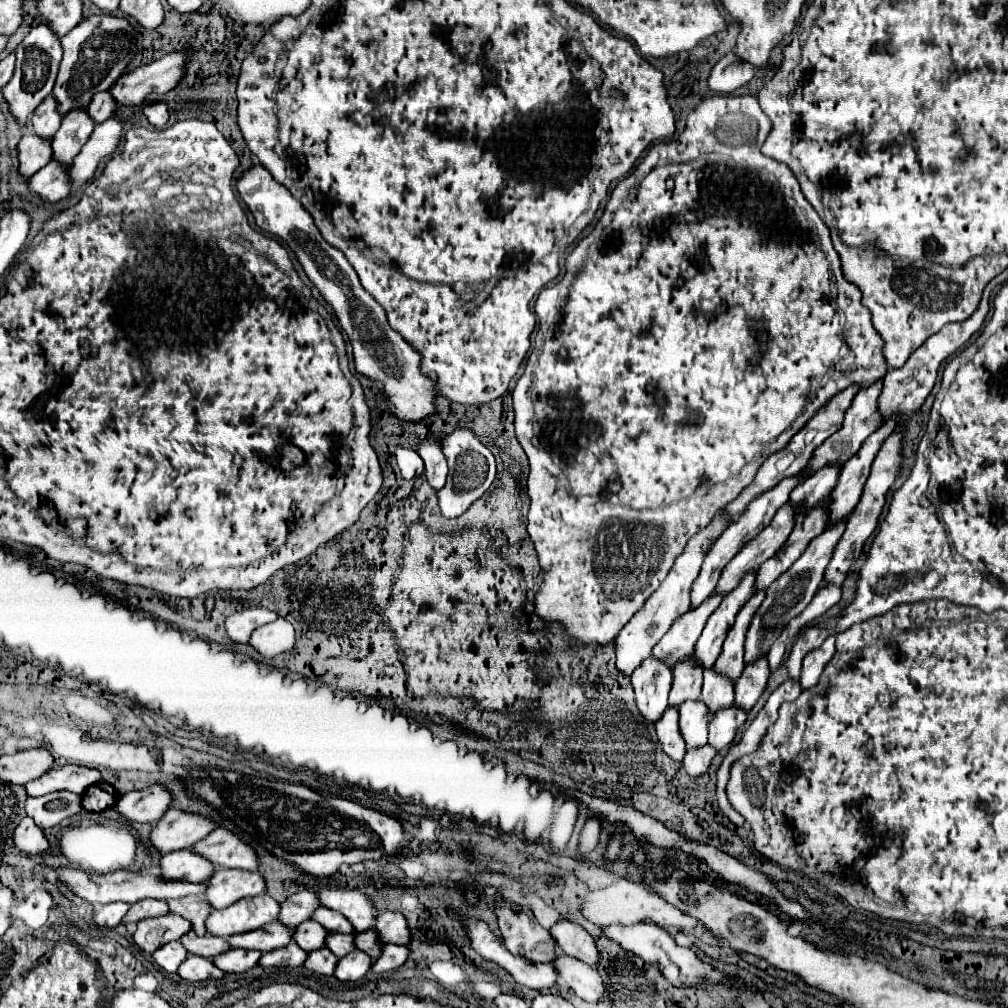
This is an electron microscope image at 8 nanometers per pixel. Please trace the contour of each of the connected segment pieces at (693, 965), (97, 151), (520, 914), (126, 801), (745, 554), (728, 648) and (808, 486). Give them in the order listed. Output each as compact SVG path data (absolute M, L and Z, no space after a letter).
M645 921L643 923L635 923L635 925L619 925L619 923L613 923L613 925L601 927L601 931L603 931L605 937L617 941L623 949L633 951L639 957L643 957L647 963L655 965L675 987L697 985L703 979L707 979L707 983L721 983L721 981L725 981L719 971L715 971L711 965L699 961L697 955L693 953L693 949L679 947L675 943L675 939L663 927L659 927L655 923L645 923Z
M115 117L107 119L105 123L99 123L93 129L93 135L85 143L85 147L81 149L77 159L73 159L73 169L71 169L73 185L71 185L71 191L85 185L87 179L93 177L99 161L103 157L111 155L117 149L121 131L123 131L123 123L119 119L115 119Z
M501 891L491 895L491 901L495 905L505 947L511 953L541 963L551 963L555 959L555 939L539 925L529 907L515 905L515 901Z
M155 783L147 789L121 795L119 801L115 803L115 809L129 821L157 823L161 819L161 815L165 815L165 811L169 811L173 801L175 801L173 793L165 785Z
M789 503L779 507L773 521L757 537L747 541L741 547L741 551L727 563L715 591L717 593L733 591L745 573L757 569L763 561L773 557L775 551L787 541L789 533L793 531L793 525L795 525L793 517L795 517L795 511L793 507L789 507Z
M757 591L737 613L735 625L727 633L727 639L723 643L723 651L715 661L715 671L729 675L731 679L739 679L745 663L745 631L749 631L749 619L753 619L753 611L761 607L761 599L765 599L765 591Z
M825 467L817 475L805 479L803 485L797 485L791 493L793 507L807 509L829 497L829 491L837 485L837 471L841 471L841 467Z

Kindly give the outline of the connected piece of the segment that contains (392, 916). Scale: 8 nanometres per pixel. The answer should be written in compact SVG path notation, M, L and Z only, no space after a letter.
M383 911L383 913L379 913L375 931L379 933L383 943L409 945L411 939L413 939L409 923L399 911Z

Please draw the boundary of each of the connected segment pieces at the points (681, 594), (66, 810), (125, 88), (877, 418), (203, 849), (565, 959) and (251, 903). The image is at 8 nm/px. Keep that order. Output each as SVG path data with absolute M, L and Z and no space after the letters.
M723 507L723 511L717 511L717 517L713 517L713 521L709 523L709 527L705 527L703 531L699 531L697 535L693 535L689 539L685 551L675 559L671 571L661 581L661 587L645 601L645 607L641 607L641 611L637 611L637 615L633 615L633 619L621 629L621 633L617 635L617 641L615 641L617 669L619 671L623 671L625 675L631 675L633 669L639 667L645 657L651 655L651 649L669 631L671 623L691 607L691 587L693 587L695 579L701 573L701 565L703 565L707 553L711 551L713 543L731 525L731 521L733 519L729 519L729 513L727 513L725 507Z
M55 791L41 797L29 797L25 801L25 809L27 815L33 817L33 821L43 829L55 827L63 819L83 813L81 795L69 791Z
M169 53L149 65L141 65L135 71L125 73L113 87L111 93L117 105L141 105L149 93L167 93L183 77L185 55Z
M877 379L877 381L871 383L869 387L859 389L859 393L855 395L855 399L853 399L849 411L845 413L843 427L841 427L837 433L833 433L829 439L825 439L825 443L821 443L821 447L817 447L817 451L813 453L813 457L811 457L811 461L809 461L809 475L815 473L817 469L825 467L825 465L831 463L831 461L833 461L833 463L845 463L847 459L851 459L851 455L855 455L855 453L859 451L861 443L863 443L873 431L877 431L877 429L883 425L883 417L879 415L881 409L877 407L877 399L879 399L879 395L881 395L881 383L883 383L883 379Z
M219 827L217 831L209 833L201 843L195 843L193 851L219 867L255 871L261 865L257 851L243 839L239 839L237 833L225 827Z
M557 951L557 959L553 961L553 967L557 967L557 975L565 987L575 991L577 997L585 1001L603 1001L605 989L603 981L595 967L589 967L587 963L581 963L579 959L573 959L569 955L563 955Z
M269 895L241 899L227 909L213 911L207 919L207 929L211 935L227 939L231 935L253 931L265 923L277 921L279 911L281 905Z

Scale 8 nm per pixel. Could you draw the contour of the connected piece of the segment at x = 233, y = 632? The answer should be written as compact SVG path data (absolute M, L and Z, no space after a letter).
M249 607L249 609L243 609L243 611L237 611L233 615L229 615L225 619L225 629L227 629L227 635L237 641L237 643L247 643L249 641L249 635L261 627L261 625L267 625L271 621L275 621L277 615L265 607Z

